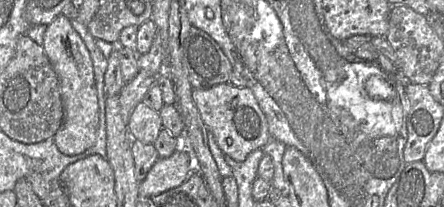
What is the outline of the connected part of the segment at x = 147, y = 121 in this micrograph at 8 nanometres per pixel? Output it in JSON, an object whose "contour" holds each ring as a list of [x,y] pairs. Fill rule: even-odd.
{"contour":[[[139,102],[128,122],[128,130],[132,139],[145,144],[153,144],[162,129],[159,112],[151,109],[144,102]]]}

